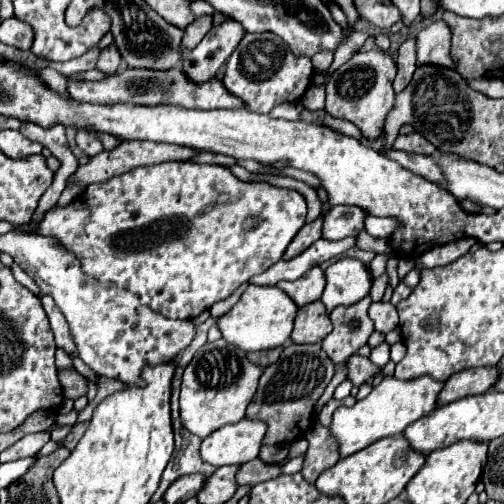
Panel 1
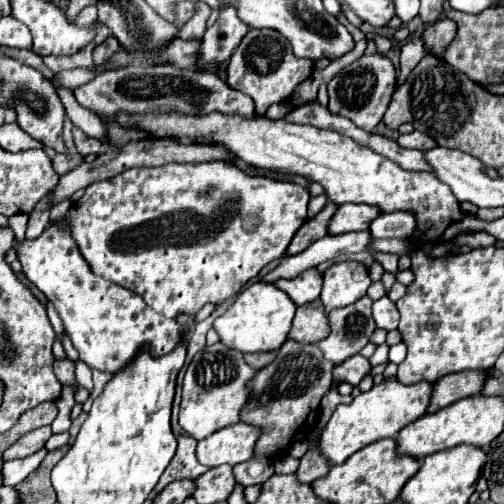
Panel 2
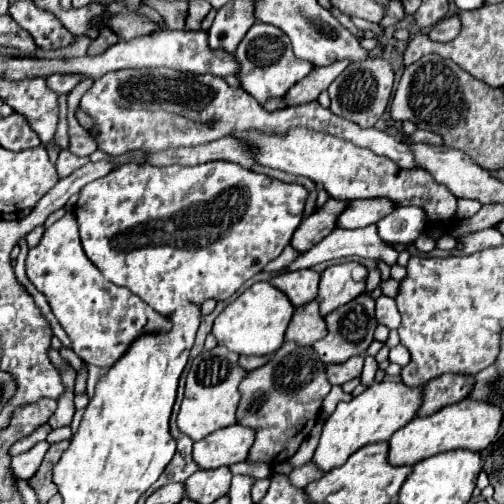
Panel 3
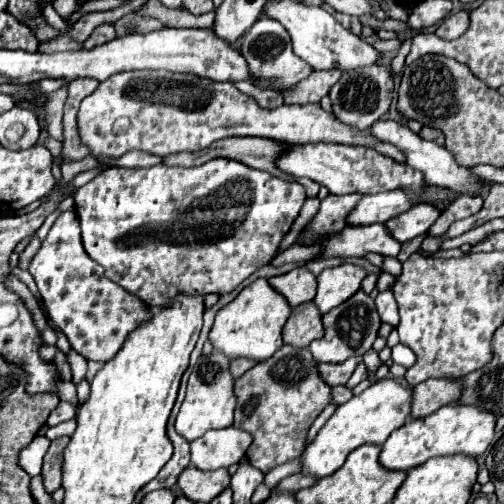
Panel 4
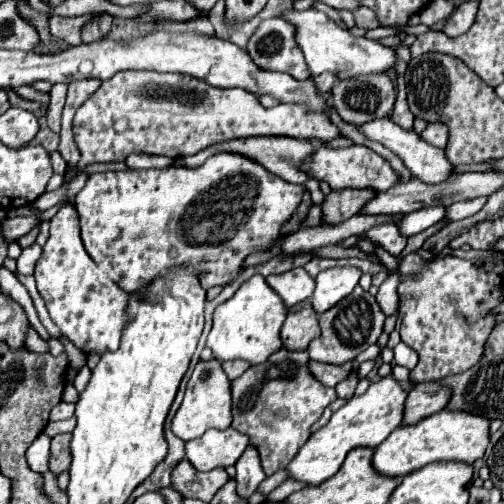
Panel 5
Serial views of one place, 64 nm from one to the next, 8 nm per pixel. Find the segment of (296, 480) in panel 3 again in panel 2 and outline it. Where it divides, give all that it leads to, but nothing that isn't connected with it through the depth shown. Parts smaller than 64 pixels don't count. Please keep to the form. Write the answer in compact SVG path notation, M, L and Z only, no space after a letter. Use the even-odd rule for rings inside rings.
M314 448L312 452L304 454L304 458L300 460L296 476L298 476L298 480L302 480L302 484L312 484L316 478L322 478L328 472L328 468L330 466L324 462L318 448Z

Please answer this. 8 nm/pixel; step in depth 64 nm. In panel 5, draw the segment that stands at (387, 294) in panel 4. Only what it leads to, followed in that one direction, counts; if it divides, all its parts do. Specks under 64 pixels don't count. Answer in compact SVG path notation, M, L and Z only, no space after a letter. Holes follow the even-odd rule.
M390 272L388 278L382 282L382 286L378 288L378 294L376 294L376 300L380 304L380 308L386 312L386 316L395 314L397 311L398 303L396 303L396 297L398 297L397 287L400 284L400 272Z

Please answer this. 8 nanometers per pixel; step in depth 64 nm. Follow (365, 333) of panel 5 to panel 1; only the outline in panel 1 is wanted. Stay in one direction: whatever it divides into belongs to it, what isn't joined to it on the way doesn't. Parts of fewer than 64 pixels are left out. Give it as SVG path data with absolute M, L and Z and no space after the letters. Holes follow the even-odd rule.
M366 296L352 306L338 306L332 310L330 320L334 330L320 344L334 364L344 364L374 332L374 324L368 316L370 302L370 296Z

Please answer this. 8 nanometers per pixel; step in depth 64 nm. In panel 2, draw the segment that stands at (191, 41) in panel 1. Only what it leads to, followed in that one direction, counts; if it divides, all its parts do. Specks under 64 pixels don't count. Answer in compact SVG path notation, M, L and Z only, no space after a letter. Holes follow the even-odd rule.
M196 2L194 16L182 26L182 30L178 32L178 36L184 38L184 40L188 40L188 38L202 38L202 34L206 30L206 20L208 20L210 12L212 12L212 8L208 4Z

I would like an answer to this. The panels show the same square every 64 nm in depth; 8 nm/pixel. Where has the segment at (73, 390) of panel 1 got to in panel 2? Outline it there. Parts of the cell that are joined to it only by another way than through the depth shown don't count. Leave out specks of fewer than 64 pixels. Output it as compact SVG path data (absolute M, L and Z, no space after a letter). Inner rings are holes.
M70 358L54 360L54 372L62 384L72 384L74 388L78 386L76 378L74 378L74 362Z

